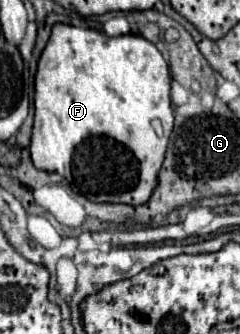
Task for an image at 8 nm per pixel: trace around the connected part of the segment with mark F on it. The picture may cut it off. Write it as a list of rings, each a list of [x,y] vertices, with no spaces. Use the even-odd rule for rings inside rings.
[[[54,24],[52,28],[52,36],[46,44],[46,48],[40,54],[38,60],[38,70],[36,70],[36,80],[34,80],[34,108],[36,108],[36,116],[34,116],[34,130],[32,130],[32,144],[30,144],[30,156],[32,162],[38,170],[44,172],[58,172],[62,174],[68,184],[72,186],[74,192],[84,194],[88,200],[92,202],[116,202],[116,204],[130,204],[130,206],[138,206],[148,202],[152,190],[158,184],[158,170],[164,162],[164,152],[166,152],[166,144],[174,126],[174,112],[172,112],[172,104],[170,104],[170,70],[168,70],[168,62],[164,60],[162,52],[148,42],[142,36],[134,36],[134,34],[126,34],[126,36],[104,36],[100,30],[90,30],[90,28],[76,28],[76,26],[68,26],[68,24]],[[152,118],[160,118],[162,126],[164,126],[164,134],[158,136],[152,128]]]

